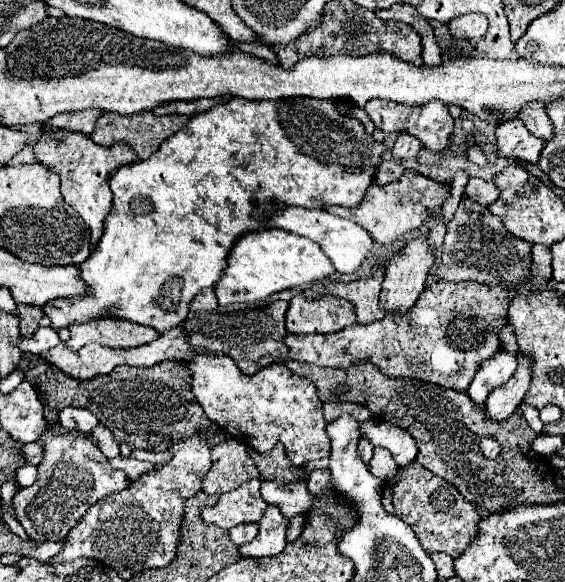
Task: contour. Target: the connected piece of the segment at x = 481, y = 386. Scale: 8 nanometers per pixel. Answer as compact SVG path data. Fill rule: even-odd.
M505 350L495 352L491 358L483 360L479 364L479 370L475 372L475 386L469 386L467 394L473 402L485 402L487 394L497 388L499 384L505 384L509 376L515 372L515 356L509 356Z

